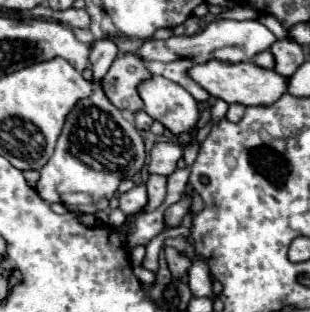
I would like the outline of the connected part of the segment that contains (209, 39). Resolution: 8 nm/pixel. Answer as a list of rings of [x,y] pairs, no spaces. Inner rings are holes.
[[[214,20],[210,22],[200,34],[194,36],[172,36],[168,40],[154,40],[148,38],[144,44],[136,50],[136,54],[148,62],[148,60],[158,60],[158,62],[174,62],[180,58],[194,58],[194,62],[208,62],[212,58],[224,60],[224,62],[250,62],[254,54],[268,50],[276,42],[276,36],[258,20]]]

